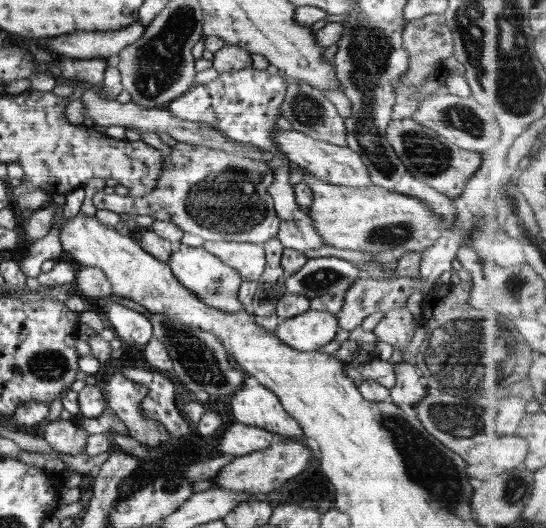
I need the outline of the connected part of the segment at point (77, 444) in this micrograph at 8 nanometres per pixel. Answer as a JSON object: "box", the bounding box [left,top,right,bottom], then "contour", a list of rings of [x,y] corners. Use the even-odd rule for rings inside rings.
{"box":[41,419,88,455],"contour":[[[58,419],[43,427],[41,437],[55,451],[65,455],[79,455],[86,450],[88,433],[81,426],[69,421]]]}

